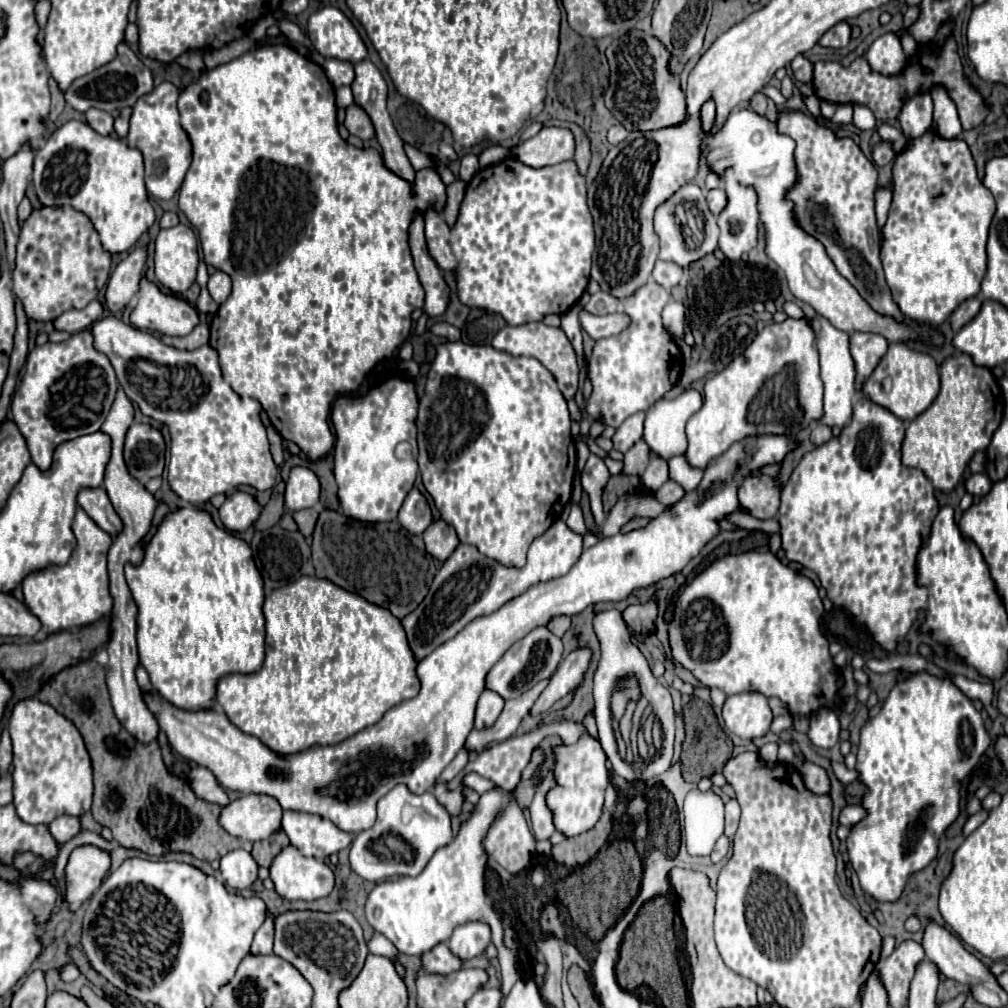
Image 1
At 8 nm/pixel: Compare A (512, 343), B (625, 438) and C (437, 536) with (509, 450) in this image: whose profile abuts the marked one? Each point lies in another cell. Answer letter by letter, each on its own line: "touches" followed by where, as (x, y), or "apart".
A: touches (539, 362)
B: apart
C: touches (452, 527)

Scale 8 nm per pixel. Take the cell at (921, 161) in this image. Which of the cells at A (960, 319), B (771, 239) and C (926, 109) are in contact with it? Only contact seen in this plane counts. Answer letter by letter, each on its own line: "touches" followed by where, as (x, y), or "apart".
A: touches (962, 302)
B: touches (920, 325)
C: touches (921, 136)

